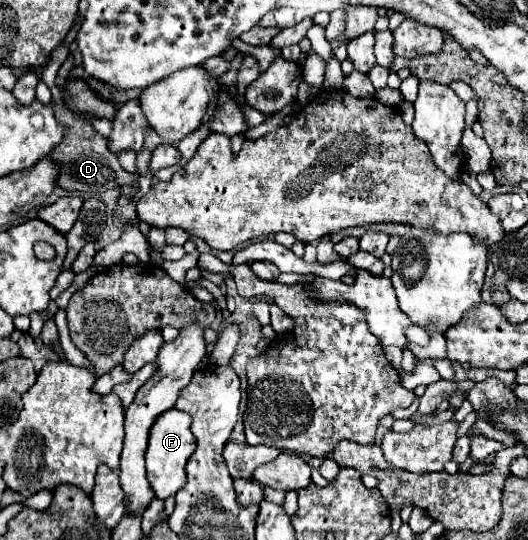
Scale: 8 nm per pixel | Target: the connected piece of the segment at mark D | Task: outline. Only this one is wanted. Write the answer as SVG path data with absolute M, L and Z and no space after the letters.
M82 22L75 23L64 41L52 52L51 58L44 68L42 80L49 87L52 94L52 105L56 111L56 121L60 125L64 125L64 137L62 143L52 149L52 153L48 155L50 161L54 165L58 165L58 177L56 177L56 185L60 185L64 191L80 191L80 193L96 193L96 191L108 191L108 189L116 189L116 187L124 187L124 185L132 185L134 183L134 175L130 175L128 171L122 169L118 157L112 157L112 153L108 153L106 147L106 137L102 137L100 133L96 133L90 125L90 121L72 115L64 101L62 101L62 91L56 86L55 80L58 71L69 55L69 45L76 39L76 35L80 30Z

